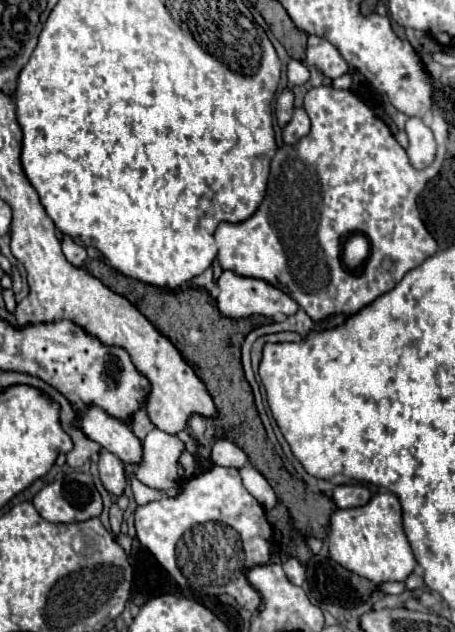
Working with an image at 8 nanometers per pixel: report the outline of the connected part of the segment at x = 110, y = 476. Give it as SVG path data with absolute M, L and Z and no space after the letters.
M100 452L98 468L100 468L100 480L102 480L104 488L112 496L122 496L124 488L128 486L122 462L114 454L110 454L110 452Z

